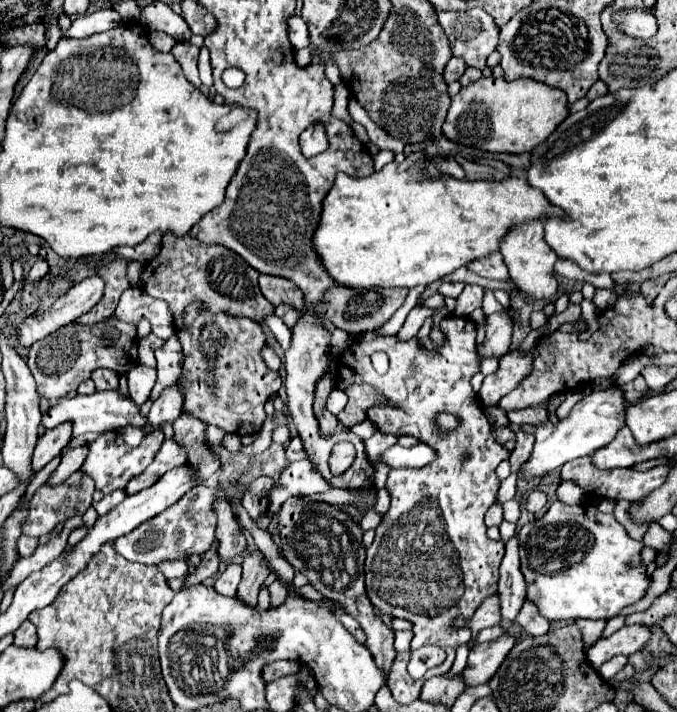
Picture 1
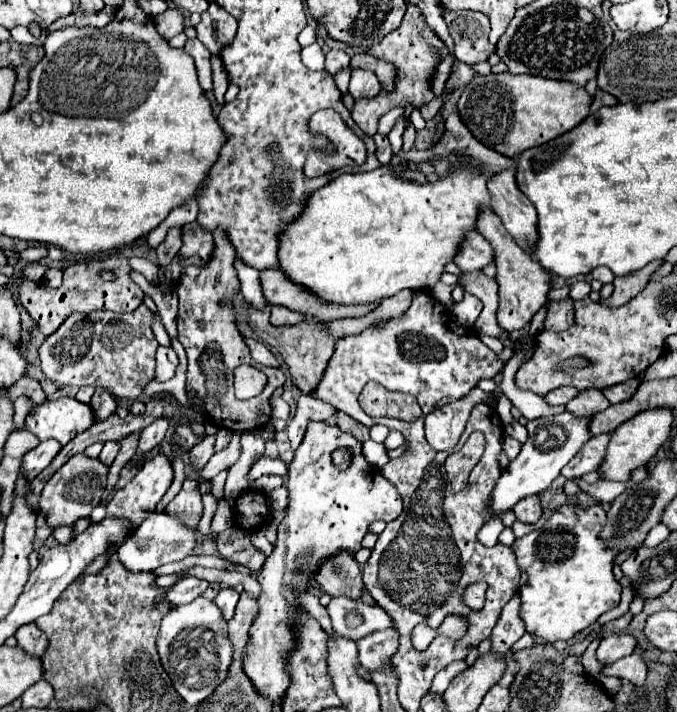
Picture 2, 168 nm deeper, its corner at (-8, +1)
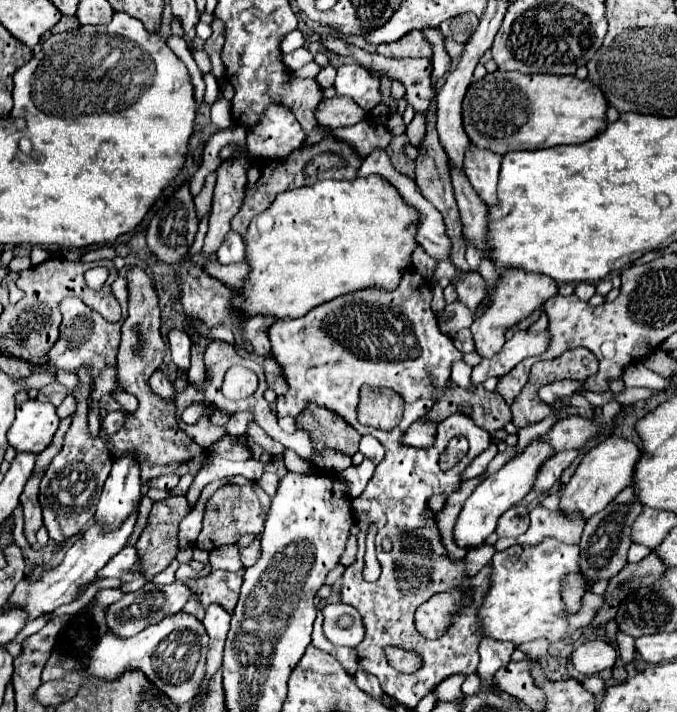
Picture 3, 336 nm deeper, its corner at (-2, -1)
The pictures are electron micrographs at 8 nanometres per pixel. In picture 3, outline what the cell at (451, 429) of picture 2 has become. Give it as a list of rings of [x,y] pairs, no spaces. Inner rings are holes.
[[[417,420],[409,426],[405,432],[405,444],[415,446],[415,448],[431,448],[437,438],[437,426],[439,422],[429,422],[429,420]]]

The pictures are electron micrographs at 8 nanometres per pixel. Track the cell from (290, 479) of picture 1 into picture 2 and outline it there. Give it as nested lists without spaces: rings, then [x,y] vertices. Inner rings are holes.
[[[263,456],[261,460],[257,460],[253,466],[251,466],[251,470],[249,470],[249,474],[247,474],[247,480],[249,480],[249,484],[251,482],[255,482],[259,476],[265,476],[265,474],[279,474],[279,476],[283,476],[285,480],[287,480],[287,464],[283,462],[283,460],[271,460],[271,458],[267,458],[267,456]]]

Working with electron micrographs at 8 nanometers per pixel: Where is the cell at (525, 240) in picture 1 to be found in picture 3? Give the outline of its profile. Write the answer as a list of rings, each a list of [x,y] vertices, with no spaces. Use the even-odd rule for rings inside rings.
[[[469,146],[465,154],[465,176],[471,186],[477,190],[481,200],[487,206],[497,206],[497,182],[499,182],[501,156],[491,150],[477,150],[477,146]]]

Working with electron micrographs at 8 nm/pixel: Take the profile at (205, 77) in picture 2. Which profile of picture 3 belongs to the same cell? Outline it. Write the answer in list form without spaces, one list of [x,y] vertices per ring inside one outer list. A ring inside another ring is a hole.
[[[209,72],[209,74],[203,74],[203,80],[205,80],[205,84],[207,84],[207,88],[205,88],[205,104],[213,104],[219,96],[221,96],[221,90],[219,90],[219,84],[217,84],[217,80],[213,78],[213,74]]]

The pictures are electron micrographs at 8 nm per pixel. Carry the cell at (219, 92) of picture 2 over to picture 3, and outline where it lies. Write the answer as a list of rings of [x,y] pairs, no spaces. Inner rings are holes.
[[[219,98],[217,104],[211,106],[211,122],[213,122],[217,128],[229,128],[229,126],[233,124],[233,118],[231,118],[231,104],[229,104],[229,100]]]

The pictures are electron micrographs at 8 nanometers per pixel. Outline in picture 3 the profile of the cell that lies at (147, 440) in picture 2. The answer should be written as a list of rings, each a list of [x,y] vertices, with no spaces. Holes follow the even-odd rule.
[[[123,454],[115,458],[111,474],[105,482],[95,522],[105,524],[105,528],[115,528],[123,522],[141,500],[141,478],[139,460],[135,454]]]

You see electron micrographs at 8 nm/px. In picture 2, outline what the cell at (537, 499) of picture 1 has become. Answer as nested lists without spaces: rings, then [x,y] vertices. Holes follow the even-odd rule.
[[[527,496],[523,500],[519,500],[513,508],[515,516],[519,522],[525,522],[525,524],[535,524],[539,518],[541,518],[541,504],[539,504],[539,498],[537,496]]]

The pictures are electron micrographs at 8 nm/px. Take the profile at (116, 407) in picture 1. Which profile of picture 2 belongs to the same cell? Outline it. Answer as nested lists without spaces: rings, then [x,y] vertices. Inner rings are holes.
[[[57,398],[35,406],[35,412],[29,412],[25,420],[25,430],[35,434],[39,440],[53,438],[65,446],[93,424],[95,416],[89,404],[77,402],[75,398]]]

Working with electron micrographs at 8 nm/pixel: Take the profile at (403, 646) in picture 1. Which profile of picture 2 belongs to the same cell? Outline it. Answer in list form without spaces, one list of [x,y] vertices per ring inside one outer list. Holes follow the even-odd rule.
[[[393,628],[365,636],[363,640],[357,642],[361,666],[369,672],[379,672],[379,668],[387,668],[391,656],[397,650],[397,644],[399,644],[399,634]]]

